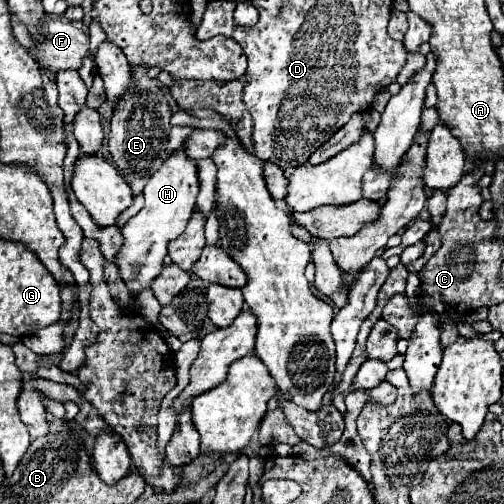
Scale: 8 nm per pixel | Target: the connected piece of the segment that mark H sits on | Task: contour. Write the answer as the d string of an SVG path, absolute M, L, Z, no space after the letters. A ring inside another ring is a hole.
M179 148L163 162L161 170L149 178L143 194L145 194L145 206L137 216L129 218L127 224L121 228L123 246L119 248L115 258L121 280L125 282L131 296L139 296L143 290L151 288L153 280L159 276L163 268L163 260L167 256L167 244L185 230L195 210L195 200L199 194L195 160L187 158L185 150Z

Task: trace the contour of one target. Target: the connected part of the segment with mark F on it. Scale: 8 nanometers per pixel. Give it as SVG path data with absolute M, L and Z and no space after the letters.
M45 14L35 48L35 62L41 68L53 74L67 68L77 70L89 50L87 24Z

